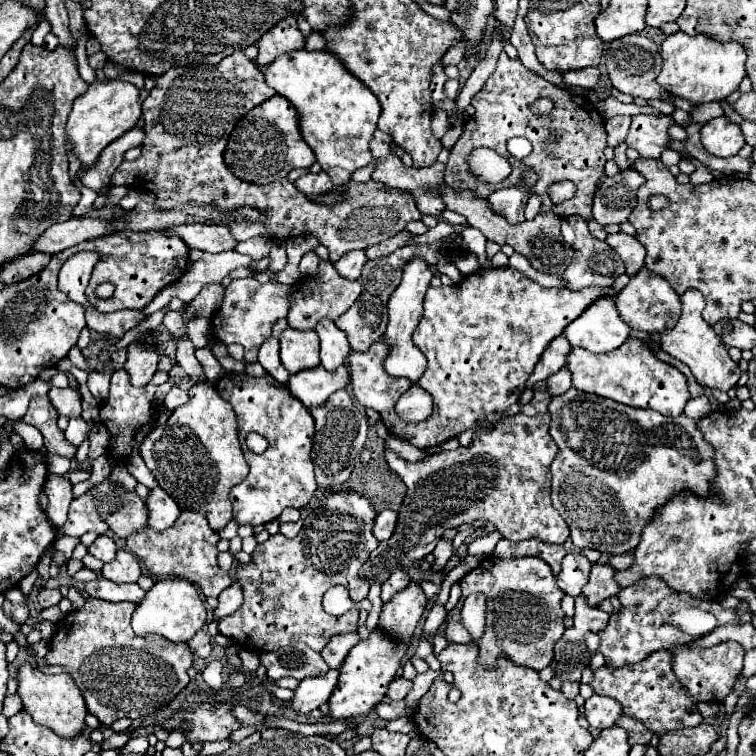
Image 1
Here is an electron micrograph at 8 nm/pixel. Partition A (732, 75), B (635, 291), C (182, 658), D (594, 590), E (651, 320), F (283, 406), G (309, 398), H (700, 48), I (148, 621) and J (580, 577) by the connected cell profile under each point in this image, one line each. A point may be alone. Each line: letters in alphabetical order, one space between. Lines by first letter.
A H
B E
C
D
F
G
I
J

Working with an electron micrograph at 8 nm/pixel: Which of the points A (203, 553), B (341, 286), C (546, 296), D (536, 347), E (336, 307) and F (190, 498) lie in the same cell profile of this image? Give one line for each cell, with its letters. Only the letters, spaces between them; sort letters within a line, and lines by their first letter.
A
B E
C D
F

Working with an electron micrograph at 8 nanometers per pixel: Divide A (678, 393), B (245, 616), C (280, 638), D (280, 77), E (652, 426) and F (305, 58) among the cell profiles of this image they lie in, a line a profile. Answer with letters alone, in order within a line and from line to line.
A
B C
D F
E

